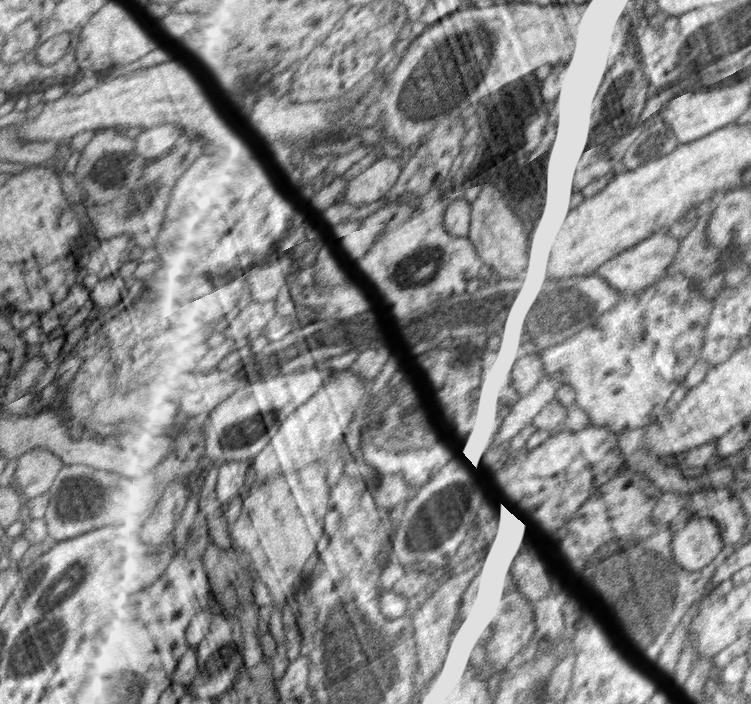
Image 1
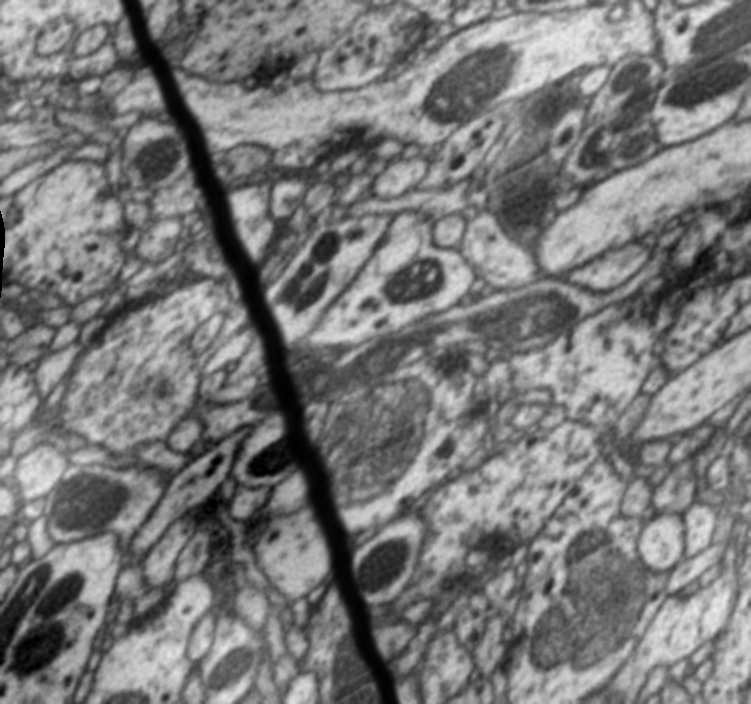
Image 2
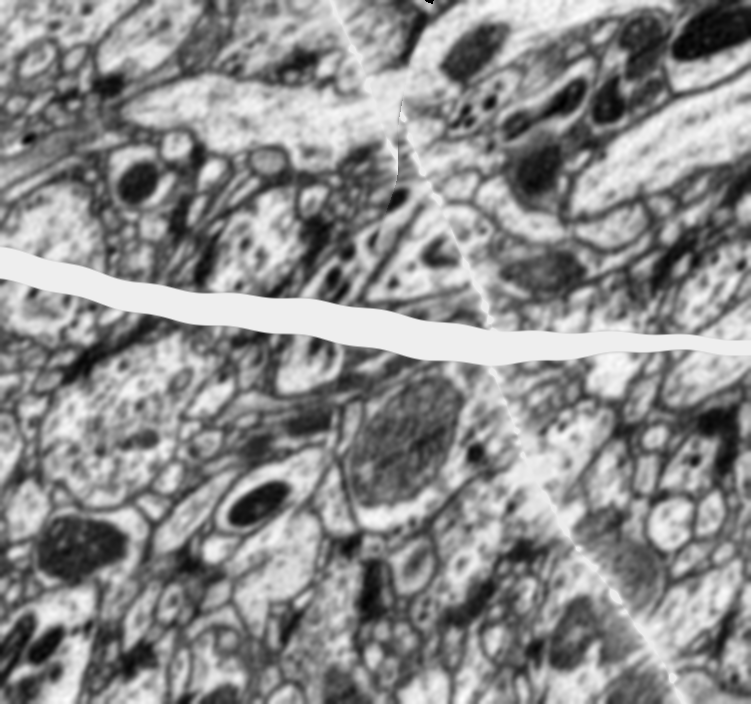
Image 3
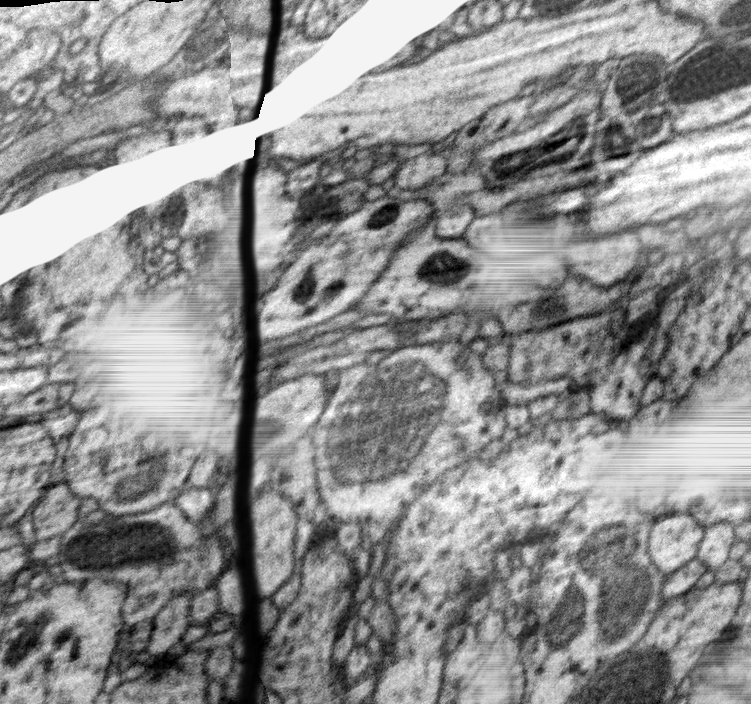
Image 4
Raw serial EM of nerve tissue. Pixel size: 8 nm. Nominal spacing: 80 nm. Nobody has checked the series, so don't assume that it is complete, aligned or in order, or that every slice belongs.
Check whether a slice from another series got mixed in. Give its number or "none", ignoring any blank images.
none

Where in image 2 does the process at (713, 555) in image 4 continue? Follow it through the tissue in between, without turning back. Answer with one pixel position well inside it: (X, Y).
(701, 520)

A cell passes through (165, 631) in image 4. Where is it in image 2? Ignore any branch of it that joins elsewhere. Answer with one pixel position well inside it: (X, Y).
(160, 564)

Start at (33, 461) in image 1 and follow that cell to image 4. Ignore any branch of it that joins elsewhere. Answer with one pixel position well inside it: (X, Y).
(55, 515)

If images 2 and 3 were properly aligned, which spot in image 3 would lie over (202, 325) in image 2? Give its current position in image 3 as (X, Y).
(174, 376)

